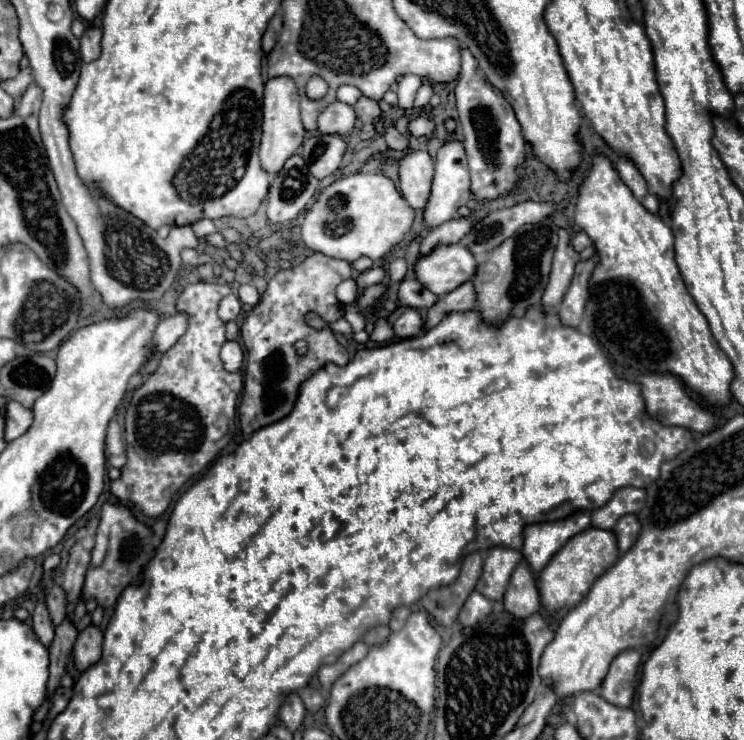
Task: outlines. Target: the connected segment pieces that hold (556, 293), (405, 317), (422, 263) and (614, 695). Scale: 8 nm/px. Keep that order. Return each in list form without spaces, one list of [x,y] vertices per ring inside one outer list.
[[[567,228],[559,230],[559,244],[557,244],[555,256],[553,256],[553,270],[551,270],[549,286],[545,288],[545,294],[543,294],[543,308],[547,312],[551,312],[563,300],[563,296],[571,284],[575,264],[581,260],[579,252],[571,244],[571,238],[573,238],[571,230],[567,230]]]
[[[405,308],[405,312],[395,320],[393,330],[395,330],[395,336],[397,338],[413,338],[413,336],[419,336],[421,330],[423,330],[421,314],[415,308]]]
[[[443,244],[433,248],[429,254],[419,256],[413,272],[417,282],[421,282],[435,296],[443,296],[475,274],[475,258],[461,244]]]
[[[637,650],[621,652],[611,662],[609,672],[599,686],[599,694],[615,706],[629,706],[633,700],[639,662],[641,662],[641,656]]]

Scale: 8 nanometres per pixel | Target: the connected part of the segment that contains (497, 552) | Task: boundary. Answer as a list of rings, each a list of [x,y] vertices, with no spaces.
[[[495,546],[487,550],[485,562],[483,562],[483,574],[477,582],[477,592],[483,596],[489,596],[489,600],[501,600],[505,594],[505,588],[509,584],[509,578],[513,574],[513,568],[523,560],[523,554],[513,548]]]

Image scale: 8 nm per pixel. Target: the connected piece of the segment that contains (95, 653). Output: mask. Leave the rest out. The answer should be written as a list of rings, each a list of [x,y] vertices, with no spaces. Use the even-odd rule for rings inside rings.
[[[95,624],[83,628],[73,646],[73,662],[77,670],[85,670],[89,668],[89,664],[95,664],[101,658],[101,648],[103,648],[101,628]]]

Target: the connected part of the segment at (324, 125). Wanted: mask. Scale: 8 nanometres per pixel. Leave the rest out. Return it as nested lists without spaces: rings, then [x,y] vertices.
[[[335,100],[333,104],[329,104],[327,108],[321,110],[319,118],[317,118],[317,128],[321,132],[333,132],[339,136],[349,134],[355,128],[355,110],[353,106]]]

